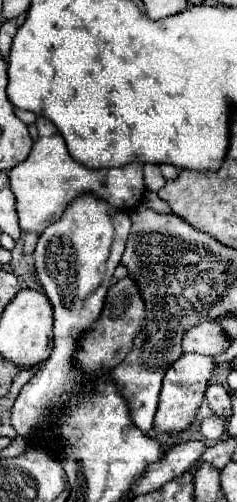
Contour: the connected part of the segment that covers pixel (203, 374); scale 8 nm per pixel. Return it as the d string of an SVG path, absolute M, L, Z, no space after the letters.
M182 354L178 364L170 366L170 372L164 376L162 392L158 410L154 416L154 430L158 432L184 432L192 426L196 412L204 400L204 390L208 386L208 380L214 370L214 360L210 356L202 354Z

